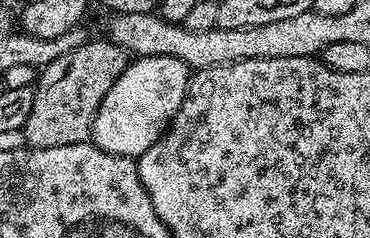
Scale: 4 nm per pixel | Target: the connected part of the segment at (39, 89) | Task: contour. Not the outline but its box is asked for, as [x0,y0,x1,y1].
[23,40,127,148]

